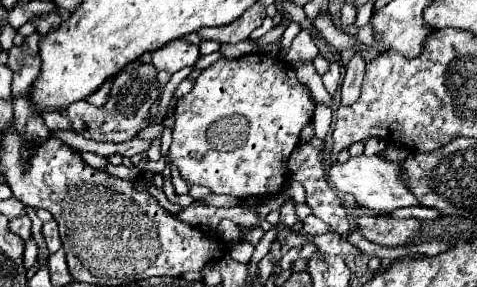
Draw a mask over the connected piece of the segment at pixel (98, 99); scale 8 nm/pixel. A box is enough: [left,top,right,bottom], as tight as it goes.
[88,77,116,107]

